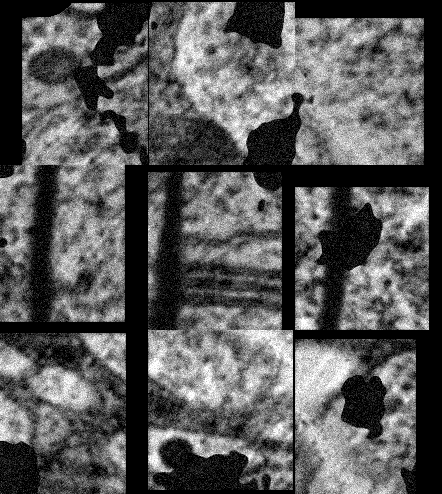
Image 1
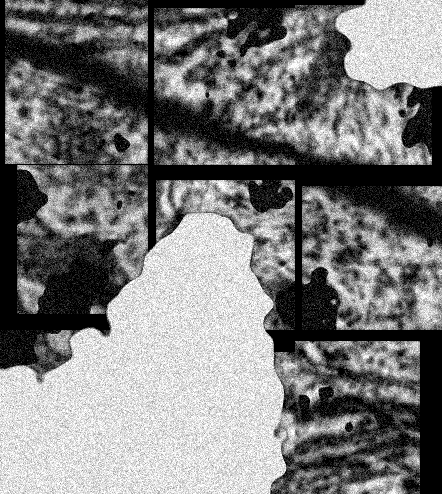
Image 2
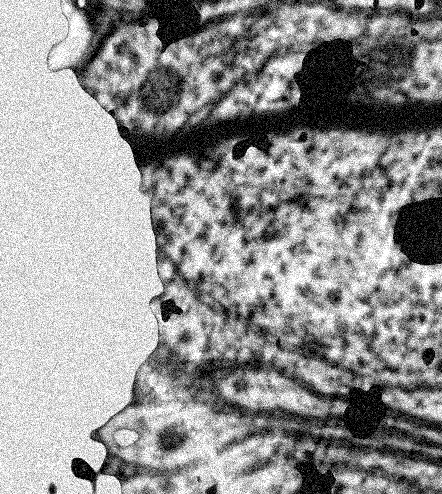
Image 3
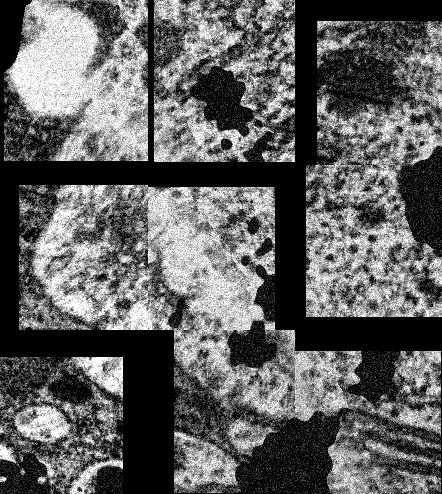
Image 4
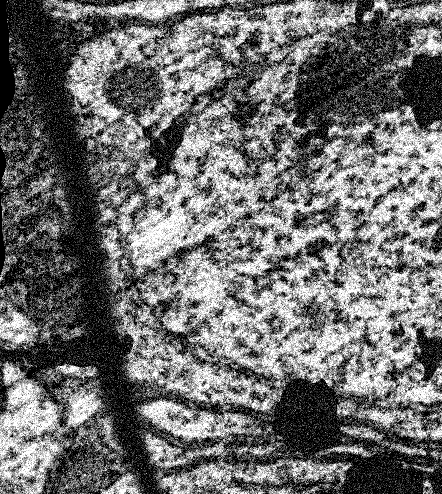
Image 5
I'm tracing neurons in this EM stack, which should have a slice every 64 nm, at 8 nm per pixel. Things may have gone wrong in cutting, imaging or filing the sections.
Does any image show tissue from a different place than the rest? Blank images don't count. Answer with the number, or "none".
none

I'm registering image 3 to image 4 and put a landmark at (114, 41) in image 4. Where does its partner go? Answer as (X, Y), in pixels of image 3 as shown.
(110, 46)

